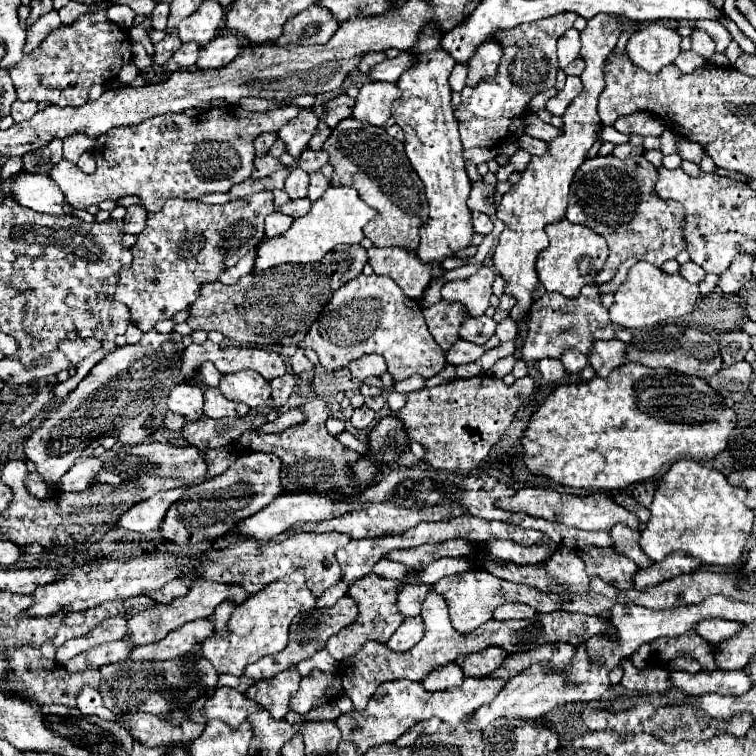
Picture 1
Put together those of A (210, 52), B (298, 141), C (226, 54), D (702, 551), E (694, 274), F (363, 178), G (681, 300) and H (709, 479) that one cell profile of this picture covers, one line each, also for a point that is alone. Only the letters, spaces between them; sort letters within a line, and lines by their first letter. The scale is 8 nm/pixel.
A C
B
D H
E
F
G

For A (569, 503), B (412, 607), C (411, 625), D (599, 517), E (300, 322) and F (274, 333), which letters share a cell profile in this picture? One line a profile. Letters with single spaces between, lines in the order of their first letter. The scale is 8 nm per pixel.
A D
B
C
E F

